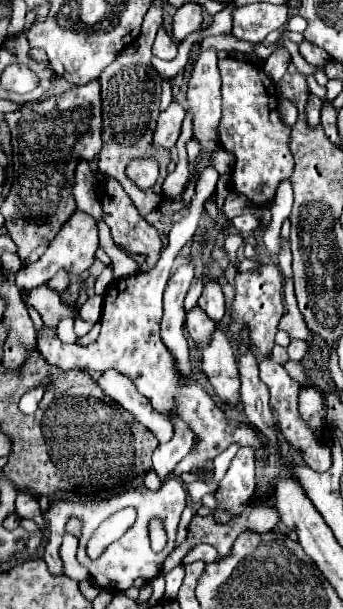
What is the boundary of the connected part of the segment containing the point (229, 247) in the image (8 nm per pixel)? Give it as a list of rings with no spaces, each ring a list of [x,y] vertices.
[[[229,234],[227,238],[225,239],[225,245],[224,245],[225,251],[230,261],[235,267],[237,267],[239,263],[238,258],[237,258],[237,250],[239,247],[243,245],[243,243],[244,242],[243,242],[242,237],[235,237],[234,234],[233,235]]]

